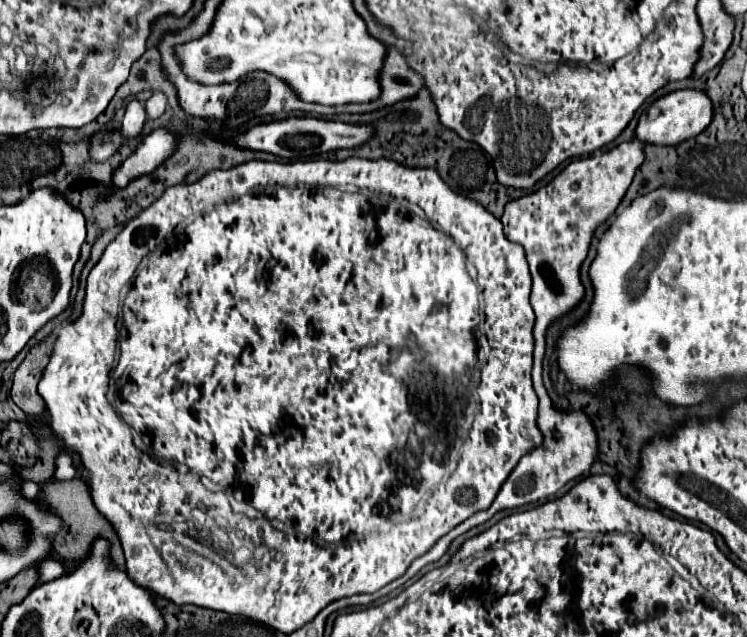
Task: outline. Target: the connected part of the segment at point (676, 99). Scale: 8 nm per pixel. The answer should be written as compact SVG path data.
M700 89L674 91L674 93L660 97L658 101L654 101L640 115L640 121L636 127L636 137L640 137L644 143L652 143L652 145L682 143L682 141L692 139L698 133L702 133L708 127L708 123L712 121L712 115L714 115L714 107L712 107L712 101L708 99L706 91L700 91Z

